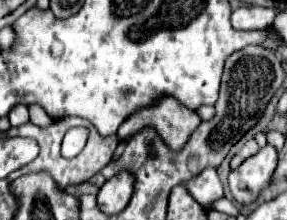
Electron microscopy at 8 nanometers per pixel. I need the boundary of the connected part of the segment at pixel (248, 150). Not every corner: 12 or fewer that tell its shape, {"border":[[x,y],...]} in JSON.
{"border":[[255,140],[245,146],[231,158],[231,170],[235,170],[243,160],[259,150]]}

